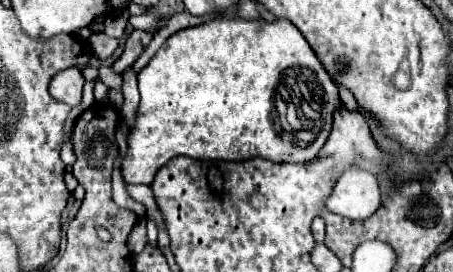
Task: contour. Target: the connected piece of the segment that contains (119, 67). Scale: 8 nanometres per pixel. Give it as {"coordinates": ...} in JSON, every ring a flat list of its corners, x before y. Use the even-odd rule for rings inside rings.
{"coordinates":[[135,30,129,38,127,38,127,44,125,44,125,52,121,54,121,58,111,66,117,74,123,74,143,52,143,48,149,44,151,40,151,34,147,36,147,32,141,32,141,30]]}

